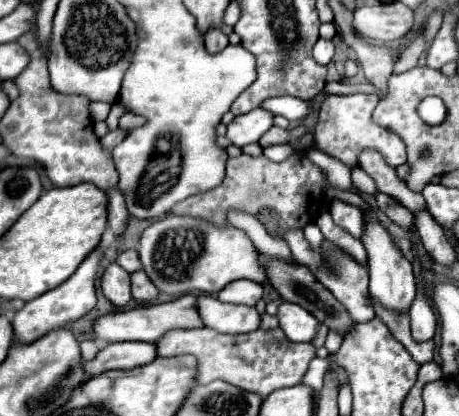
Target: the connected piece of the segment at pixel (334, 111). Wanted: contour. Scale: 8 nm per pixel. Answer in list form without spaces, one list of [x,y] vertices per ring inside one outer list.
[[[355,93],[355,95],[329,95],[321,103],[319,123],[317,123],[315,133],[313,133],[315,147],[321,149],[323,153],[343,161],[347,167],[355,167],[357,165],[357,155],[365,147],[379,149],[381,155],[385,157],[385,161],[391,167],[397,167],[397,165],[405,163],[407,161],[407,153],[405,153],[403,139],[399,135],[391,133],[389,129],[383,129],[383,127],[375,125],[373,119],[371,119],[371,113],[377,107],[377,103],[379,103],[379,97],[375,93],[371,93],[371,95],[363,95],[363,93]]]

